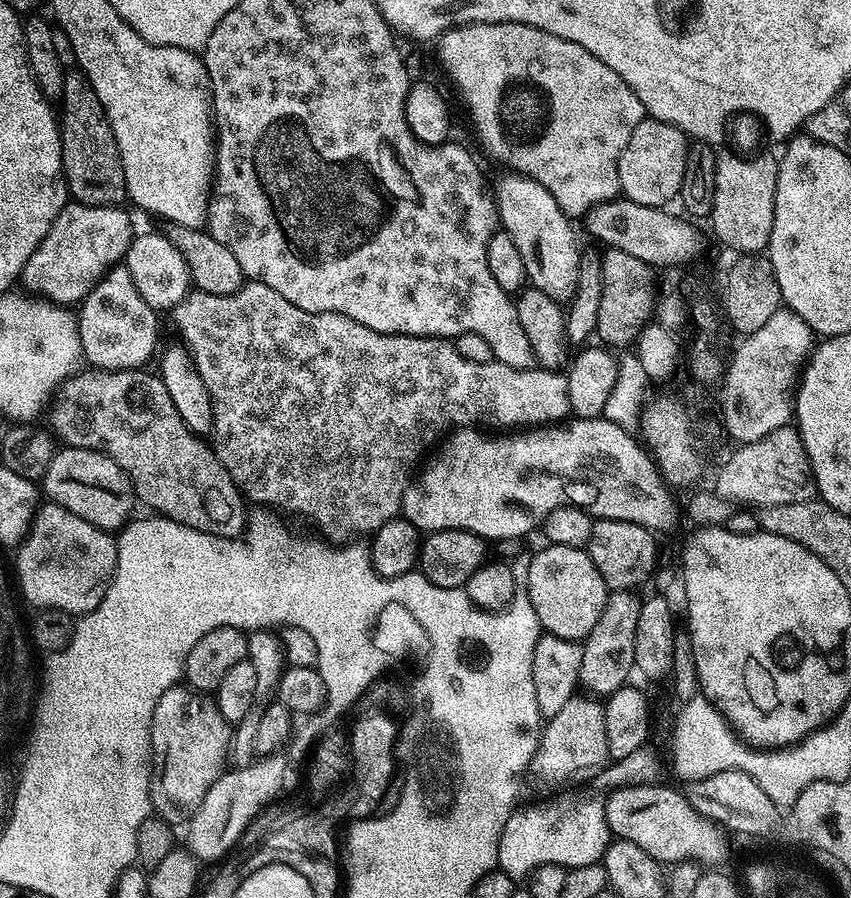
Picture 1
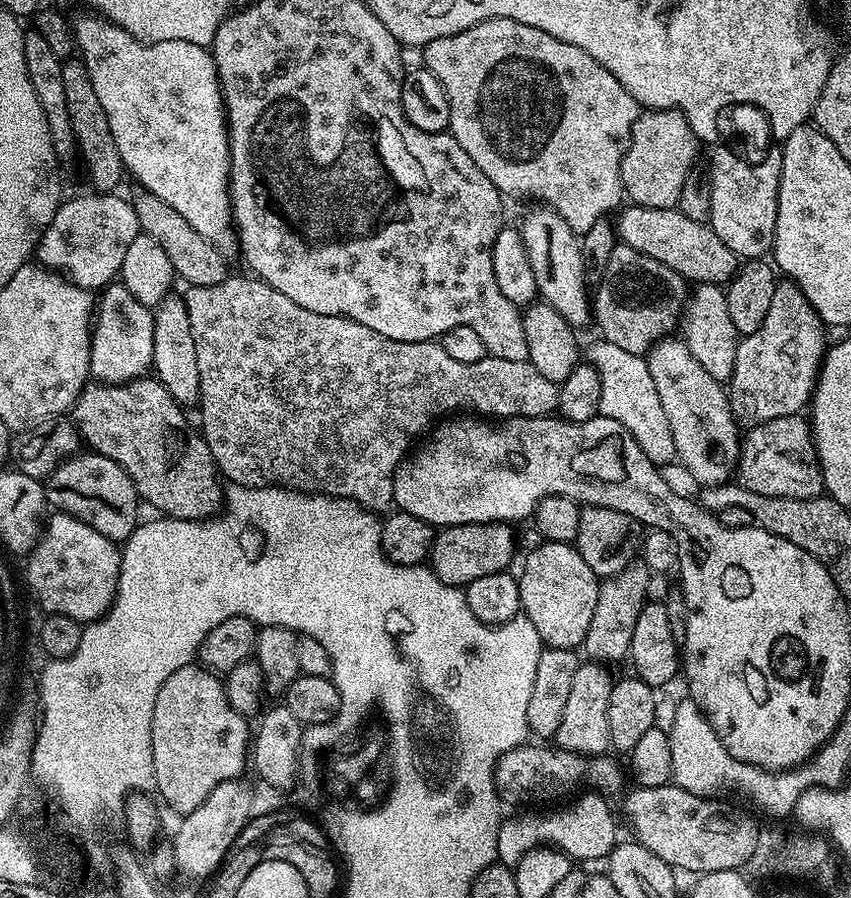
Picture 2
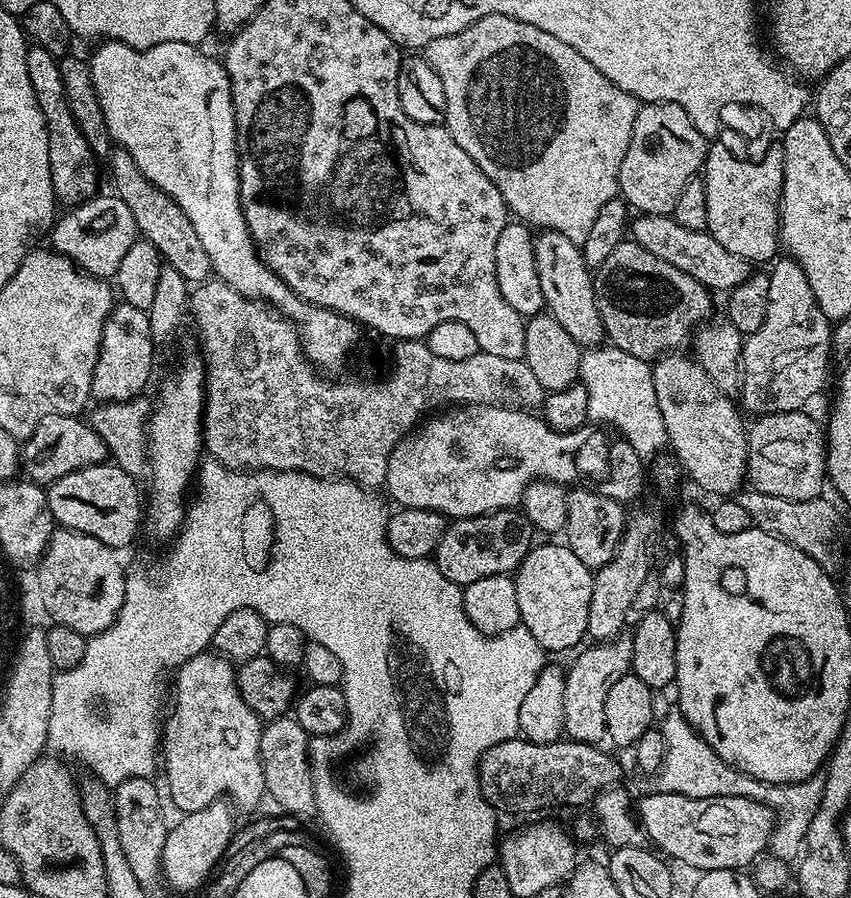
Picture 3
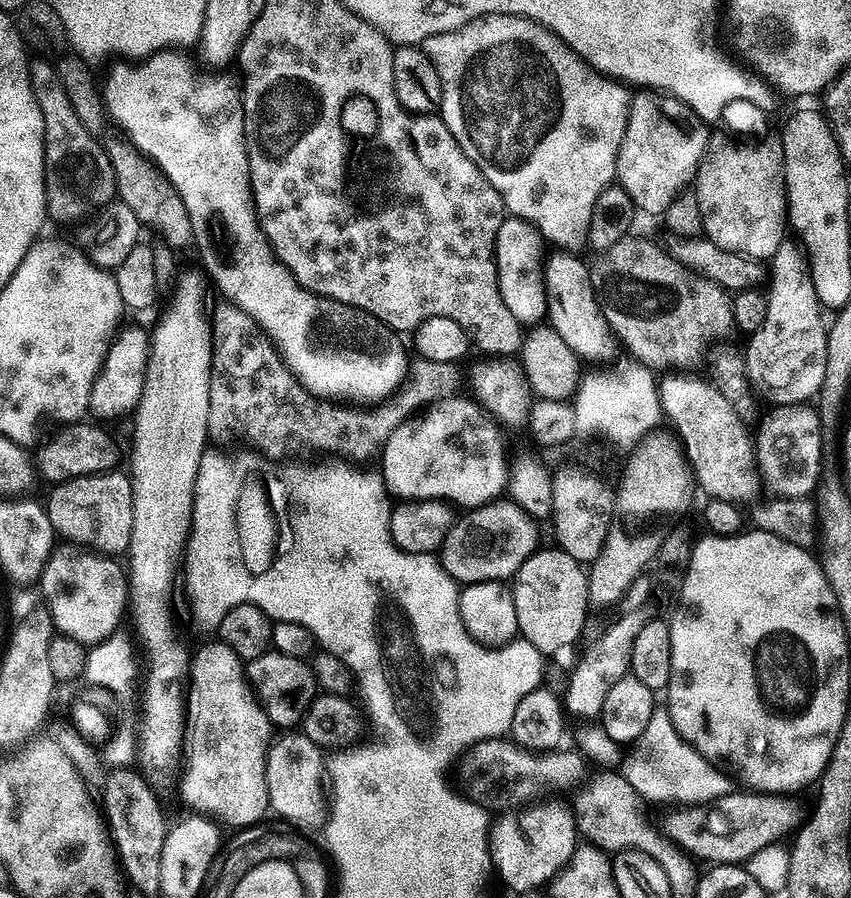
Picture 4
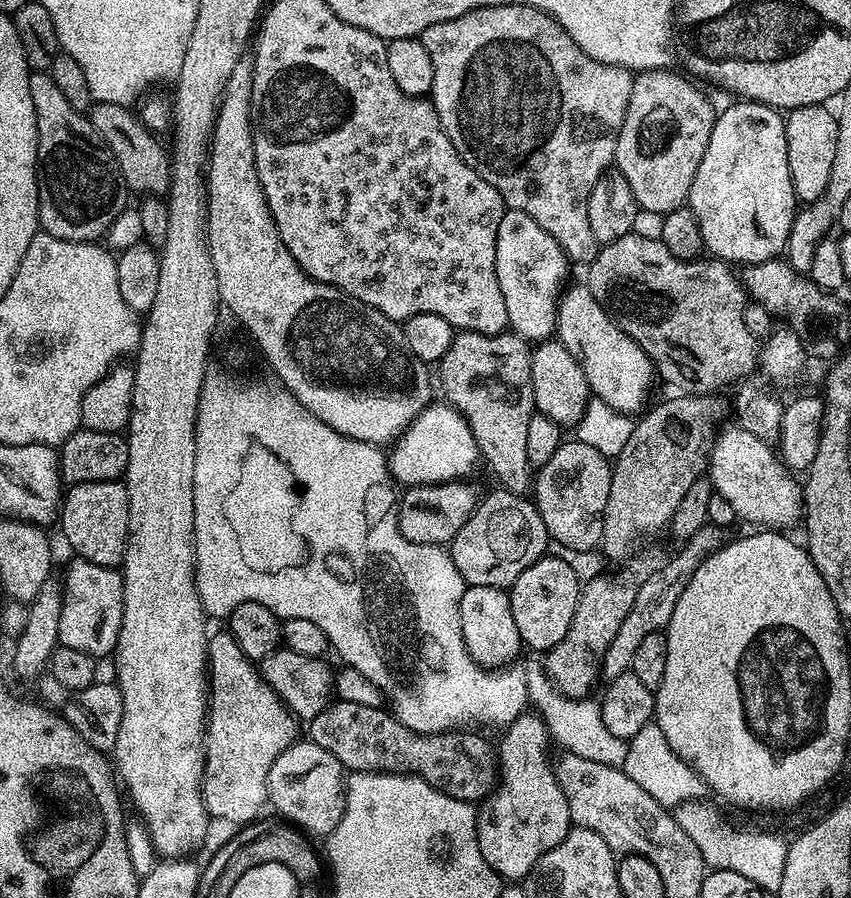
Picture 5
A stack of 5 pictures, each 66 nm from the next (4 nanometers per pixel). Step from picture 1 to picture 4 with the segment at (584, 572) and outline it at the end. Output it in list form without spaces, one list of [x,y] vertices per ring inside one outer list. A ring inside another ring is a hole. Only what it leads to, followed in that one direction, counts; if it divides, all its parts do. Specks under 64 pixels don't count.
[[[559,546],[551,547],[533,552],[510,580],[514,611],[518,613],[518,633],[542,654],[570,647],[583,632],[590,609],[585,565],[570,558]]]

